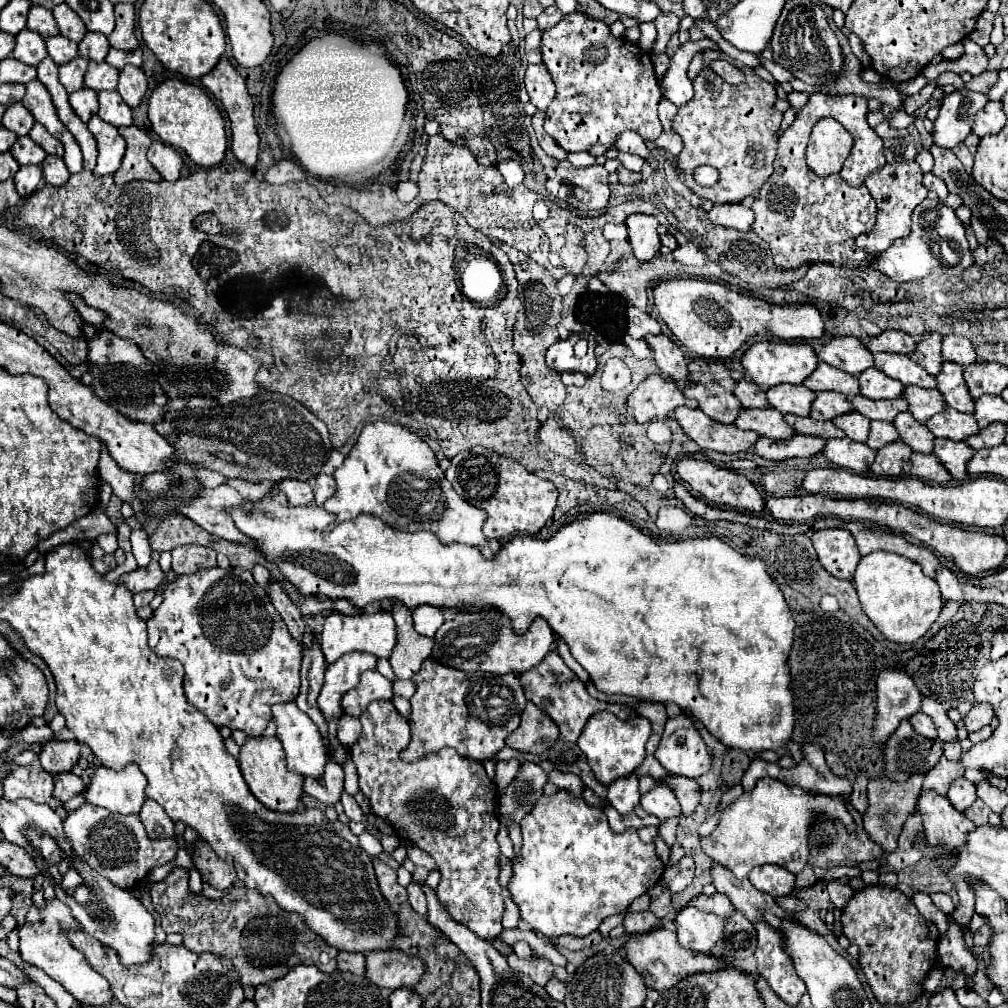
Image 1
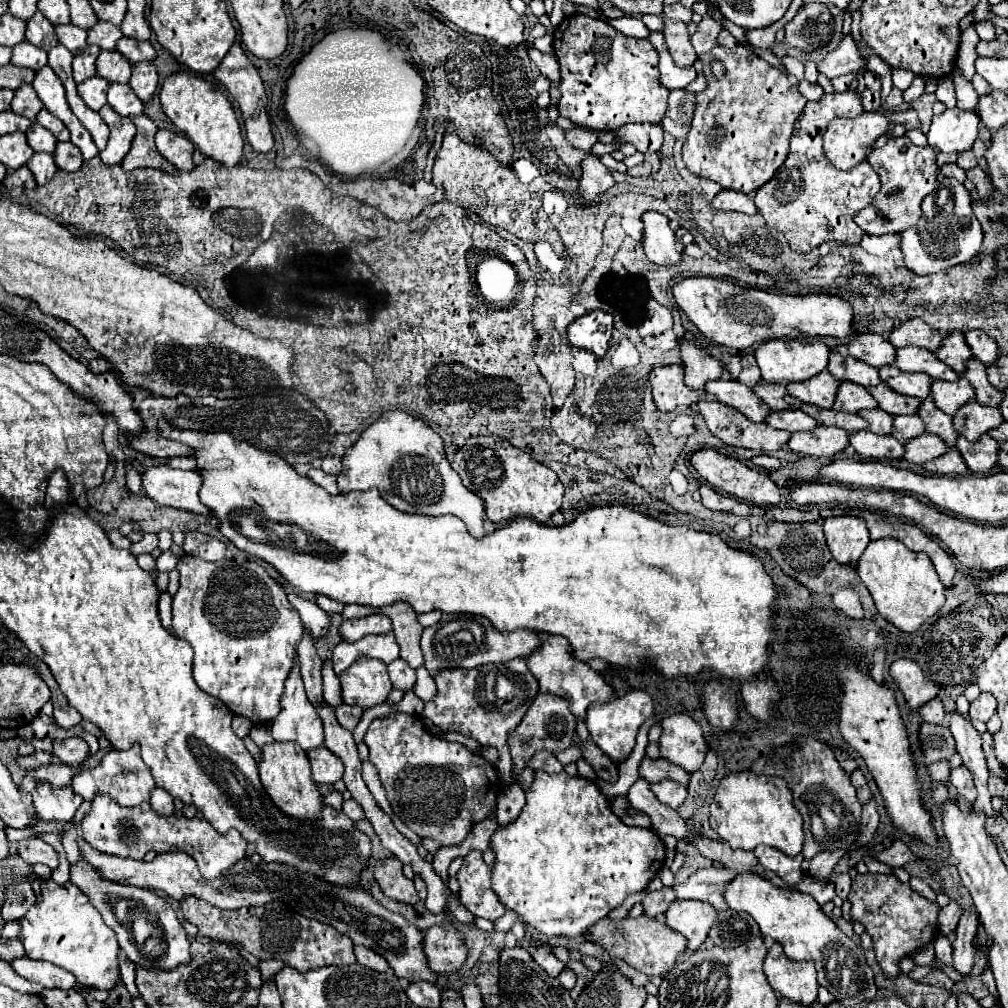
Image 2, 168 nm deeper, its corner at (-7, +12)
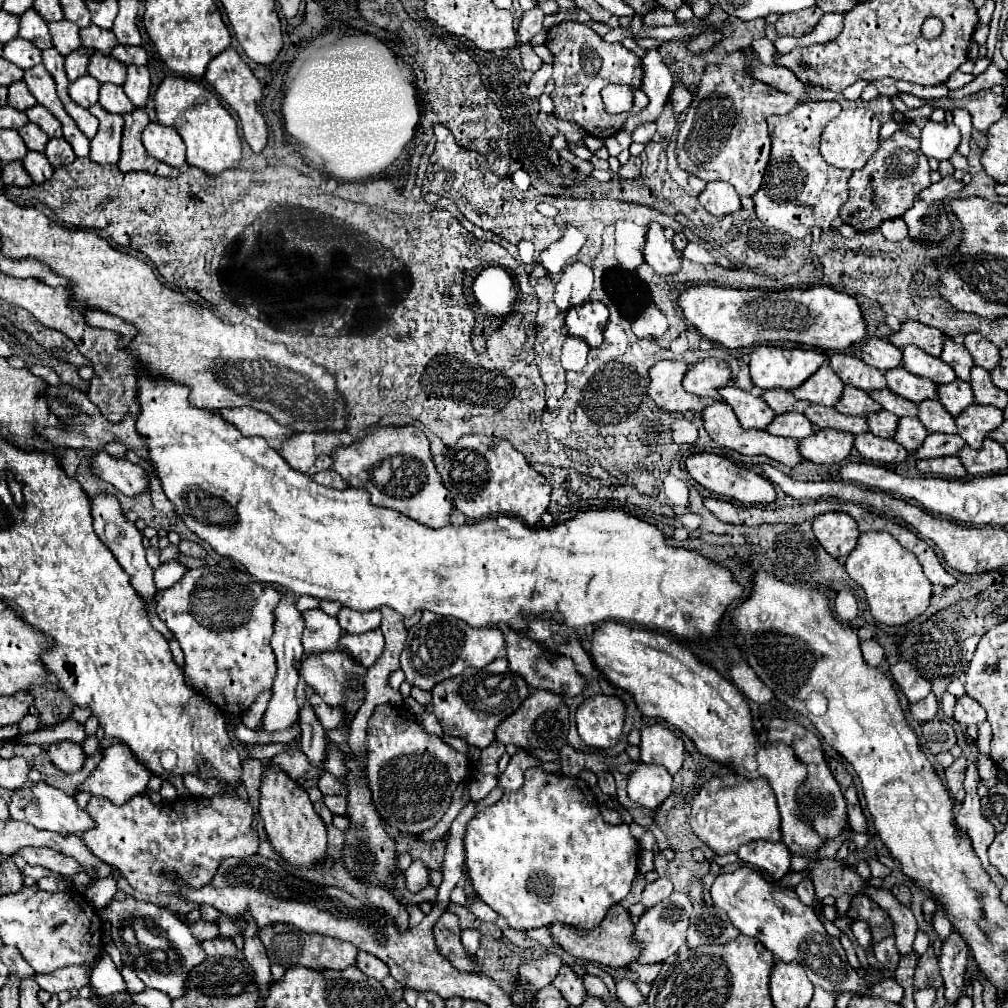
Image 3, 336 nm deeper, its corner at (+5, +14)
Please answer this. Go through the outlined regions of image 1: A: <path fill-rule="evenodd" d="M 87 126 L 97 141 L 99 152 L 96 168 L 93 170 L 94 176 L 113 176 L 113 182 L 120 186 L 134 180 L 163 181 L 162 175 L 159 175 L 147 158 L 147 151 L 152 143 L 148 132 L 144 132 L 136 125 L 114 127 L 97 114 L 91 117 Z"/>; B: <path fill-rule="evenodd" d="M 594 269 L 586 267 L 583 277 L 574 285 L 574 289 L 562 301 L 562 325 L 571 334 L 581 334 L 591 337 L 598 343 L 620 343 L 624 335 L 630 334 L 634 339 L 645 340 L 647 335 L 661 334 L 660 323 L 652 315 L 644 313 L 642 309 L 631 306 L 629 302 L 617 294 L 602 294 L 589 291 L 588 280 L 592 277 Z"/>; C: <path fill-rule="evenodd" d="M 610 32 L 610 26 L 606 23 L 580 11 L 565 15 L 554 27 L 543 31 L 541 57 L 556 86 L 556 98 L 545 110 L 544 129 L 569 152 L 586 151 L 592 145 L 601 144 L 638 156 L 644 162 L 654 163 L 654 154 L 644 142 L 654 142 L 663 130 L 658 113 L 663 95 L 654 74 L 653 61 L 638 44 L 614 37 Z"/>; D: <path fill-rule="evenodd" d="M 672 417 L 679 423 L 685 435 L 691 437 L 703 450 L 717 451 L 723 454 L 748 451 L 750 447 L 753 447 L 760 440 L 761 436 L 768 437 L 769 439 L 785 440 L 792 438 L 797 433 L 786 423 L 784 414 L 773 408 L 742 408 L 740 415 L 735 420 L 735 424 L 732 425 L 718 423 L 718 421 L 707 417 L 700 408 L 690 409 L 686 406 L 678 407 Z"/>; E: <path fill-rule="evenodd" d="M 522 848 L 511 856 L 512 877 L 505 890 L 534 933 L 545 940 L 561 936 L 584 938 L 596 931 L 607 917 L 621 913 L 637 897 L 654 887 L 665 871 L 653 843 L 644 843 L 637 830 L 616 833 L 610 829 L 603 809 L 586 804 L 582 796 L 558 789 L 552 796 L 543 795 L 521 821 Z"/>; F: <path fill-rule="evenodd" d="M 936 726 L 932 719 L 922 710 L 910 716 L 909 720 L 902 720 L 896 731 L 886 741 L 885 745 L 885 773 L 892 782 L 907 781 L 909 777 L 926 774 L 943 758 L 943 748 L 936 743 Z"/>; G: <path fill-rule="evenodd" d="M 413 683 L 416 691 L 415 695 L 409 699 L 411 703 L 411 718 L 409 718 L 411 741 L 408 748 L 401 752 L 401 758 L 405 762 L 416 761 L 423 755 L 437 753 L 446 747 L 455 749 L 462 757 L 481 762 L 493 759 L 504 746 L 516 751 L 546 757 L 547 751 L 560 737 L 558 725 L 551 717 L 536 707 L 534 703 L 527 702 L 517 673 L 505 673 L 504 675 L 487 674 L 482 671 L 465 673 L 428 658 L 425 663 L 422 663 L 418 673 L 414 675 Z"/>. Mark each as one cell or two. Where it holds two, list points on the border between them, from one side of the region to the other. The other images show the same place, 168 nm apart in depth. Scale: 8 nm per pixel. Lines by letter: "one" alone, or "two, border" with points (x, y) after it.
A: two, border (117, 128), (117, 132), (126, 145), (119, 167), (113, 175)
B: two, border (629, 304), (626, 308), (627, 332)
C: two, border (644, 140), (635, 130), (626, 129), (615, 139), (613, 147)
D: two, border (734, 424), (739, 428), (753, 430), (761, 435)
E: one
F: two, border (909, 720), (915, 732), (934, 740)
G: two, border (527, 702), (520, 715), (519, 724), (504, 741), (506, 745)

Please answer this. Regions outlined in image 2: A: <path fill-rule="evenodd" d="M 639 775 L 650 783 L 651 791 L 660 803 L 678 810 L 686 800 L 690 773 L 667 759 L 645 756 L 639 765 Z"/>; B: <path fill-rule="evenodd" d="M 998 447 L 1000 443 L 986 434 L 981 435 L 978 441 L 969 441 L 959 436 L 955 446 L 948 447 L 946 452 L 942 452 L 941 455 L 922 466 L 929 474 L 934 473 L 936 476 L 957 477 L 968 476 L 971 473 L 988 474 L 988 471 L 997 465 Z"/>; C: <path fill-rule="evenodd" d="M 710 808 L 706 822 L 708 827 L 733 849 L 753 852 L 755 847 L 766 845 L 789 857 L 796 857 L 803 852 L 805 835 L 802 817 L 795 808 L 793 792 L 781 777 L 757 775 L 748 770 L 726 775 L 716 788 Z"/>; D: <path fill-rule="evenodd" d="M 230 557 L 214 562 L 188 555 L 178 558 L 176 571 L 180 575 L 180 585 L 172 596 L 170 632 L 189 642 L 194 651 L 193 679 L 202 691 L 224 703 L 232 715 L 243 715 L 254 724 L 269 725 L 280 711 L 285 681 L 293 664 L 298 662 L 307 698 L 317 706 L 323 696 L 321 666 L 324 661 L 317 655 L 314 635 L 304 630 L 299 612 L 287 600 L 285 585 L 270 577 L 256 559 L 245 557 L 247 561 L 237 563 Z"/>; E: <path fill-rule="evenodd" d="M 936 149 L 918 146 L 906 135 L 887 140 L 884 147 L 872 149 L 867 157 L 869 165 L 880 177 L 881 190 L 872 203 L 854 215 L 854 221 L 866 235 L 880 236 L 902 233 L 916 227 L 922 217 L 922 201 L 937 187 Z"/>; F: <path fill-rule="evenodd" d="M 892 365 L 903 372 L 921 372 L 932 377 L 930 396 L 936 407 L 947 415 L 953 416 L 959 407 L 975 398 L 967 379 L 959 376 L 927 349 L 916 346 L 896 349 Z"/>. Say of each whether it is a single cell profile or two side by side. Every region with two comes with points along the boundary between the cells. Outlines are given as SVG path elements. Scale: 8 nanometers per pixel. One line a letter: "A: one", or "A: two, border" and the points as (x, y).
A: two, border (650, 784), (664, 778), (670, 778), (686, 788)
B: two, border (955, 446), (966, 467), (971, 472)
C: one
D: two, border (304, 630), (297, 643), (296, 661)
E: one
F: two, border (959, 378), (952, 381), (936, 378), (932, 380)

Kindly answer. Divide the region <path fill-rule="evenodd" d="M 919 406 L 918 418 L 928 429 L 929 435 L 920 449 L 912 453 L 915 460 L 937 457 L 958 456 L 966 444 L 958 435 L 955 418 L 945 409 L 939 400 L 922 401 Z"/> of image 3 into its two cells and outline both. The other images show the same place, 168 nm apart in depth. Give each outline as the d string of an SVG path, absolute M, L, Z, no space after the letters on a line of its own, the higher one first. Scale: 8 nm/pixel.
M939 400L922 401L918 406L919 421L929 433L958 434L955 418Z
M929 433L920 449L912 453L915 460L937 457L958 456L966 446L964 439L958 434Z

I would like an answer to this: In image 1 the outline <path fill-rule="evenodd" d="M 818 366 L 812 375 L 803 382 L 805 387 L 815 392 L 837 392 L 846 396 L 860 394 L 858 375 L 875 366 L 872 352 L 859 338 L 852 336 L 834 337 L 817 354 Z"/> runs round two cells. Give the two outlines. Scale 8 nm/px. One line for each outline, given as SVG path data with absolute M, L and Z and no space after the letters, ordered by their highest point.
M854 336L832 338L817 354L817 358L854 377L875 366L872 352Z
M821 360L812 375L803 382L803 385L815 392L837 392L846 396L860 394L858 377L832 367Z

